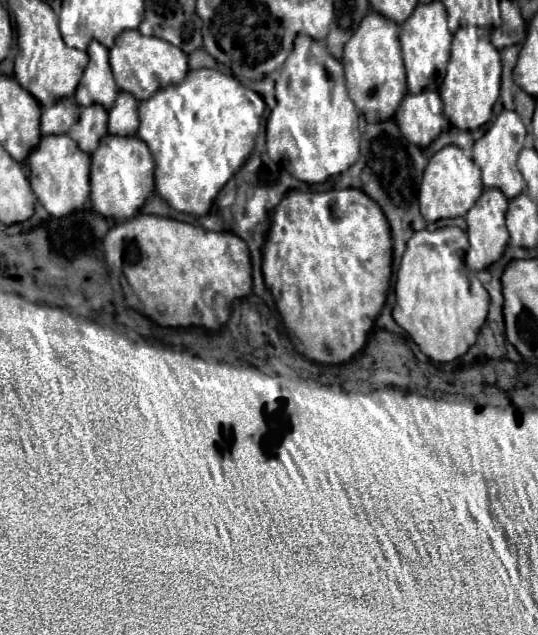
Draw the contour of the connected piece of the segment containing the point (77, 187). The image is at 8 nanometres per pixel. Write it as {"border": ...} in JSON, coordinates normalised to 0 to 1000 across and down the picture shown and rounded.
{"border":[[[125,211],[76,217],[69,236],[50,249],[46,261],[54,265],[58,299],[95,340],[125,340],[158,321],[165,312],[165,258],[165,243],[147,236],[139,220],[132,220]]]}

